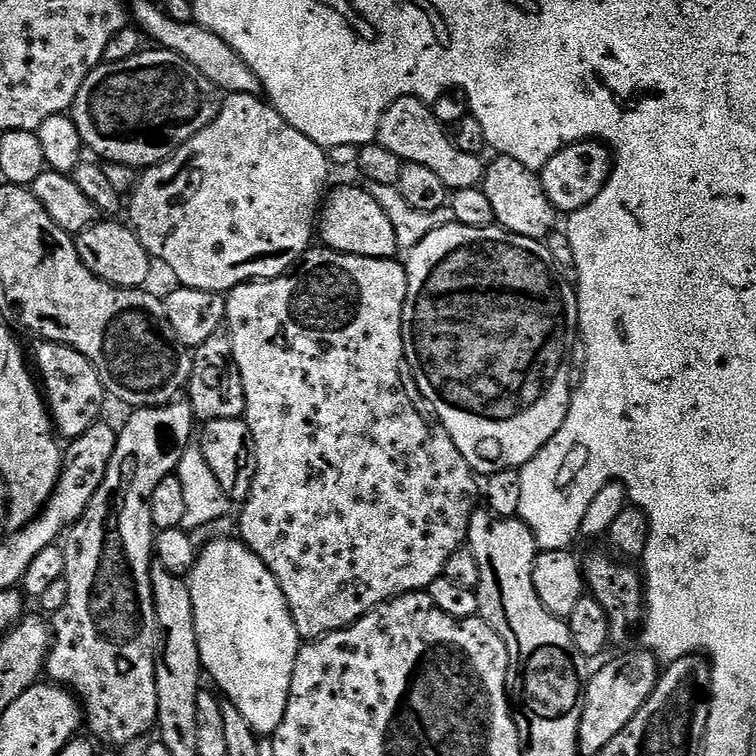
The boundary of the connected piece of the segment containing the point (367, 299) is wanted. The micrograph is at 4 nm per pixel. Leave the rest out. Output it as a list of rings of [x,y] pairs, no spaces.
[[[325,246],[305,252],[299,263],[295,265],[294,270],[285,272],[283,276],[275,276],[272,280],[250,280],[247,284],[234,286],[226,296],[228,302],[226,328],[232,337],[232,353],[236,359],[236,365],[240,371],[242,386],[246,394],[243,419],[247,420],[250,426],[252,437],[254,438],[254,446],[256,447],[256,473],[254,474],[254,482],[252,483],[250,494],[247,500],[243,501],[241,507],[244,509],[240,512],[240,533],[238,533],[238,536],[243,544],[267,566],[270,574],[274,574],[274,578],[286,598],[290,614],[294,618],[294,626],[298,630],[301,641],[304,642],[318,640],[326,634],[337,632],[339,628],[346,628],[349,624],[361,620],[371,608],[377,608],[380,604],[385,604],[387,600],[393,600],[396,596],[405,596],[407,592],[423,592],[427,590],[439,576],[444,575],[444,567],[446,566],[446,562],[450,562],[450,554],[454,554],[454,550],[465,547],[472,514],[478,508],[478,504],[476,504],[476,483],[478,483],[478,477],[472,471],[472,467],[466,462],[466,458],[462,458],[458,446],[454,446],[454,438],[450,438],[446,426],[442,426],[438,414],[432,409],[430,402],[422,394],[422,390],[418,390],[418,382],[414,378],[412,367],[406,358],[406,350],[404,349],[404,303],[407,297],[408,269],[399,259],[383,260],[382,258],[351,256],[349,253],[334,252],[331,248]]]

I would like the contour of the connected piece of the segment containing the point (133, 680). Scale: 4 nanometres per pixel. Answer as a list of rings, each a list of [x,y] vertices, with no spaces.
[[[173,402],[170,404],[163,404],[160,408],[138,408],[135,409],[131,413],[132,417],[129,418],[128,421],[124,424],[124,429],[119,429],[118,435],[116,436],[116,449],[114,450],[114,454],[110,458],[110,466],[106,470],[106,478],[102,478],[102,486],[98,486],[98,490],[94,494],[94,498],[89,502],[87,510],[85,510],[83,516],[80,517],[79,520],[76,521],[75,524],[71,525],[70,531],[67,533],[66,539],[63,541],[62,547],[64,553],[66,554],[66,570],[64,571],[64,581],[66,582],[66,586],[70,586],[70,594],[66,594],[66,606],[62,606],[62,610],[58,610],[51,617],[50,627],[52,630],[52,646],[48,650],[48,659],[46,661],[46,676],[51,683],[57,686],[63,686],[69,690],[71,690],[81,709],[82,709],[82,720],[86,725],[86,728],[89,728],[90,731],[93,732],[91,735],[95,737],[97,741],[101,740],[104,744],[116,744],[115,746],[123,746],[125,744],[129,744],[130,742],[134,742],[134,738],[138,738],[139,736],[149,735],[156,728],[156,715],[158,714],[158,690],[156,689],[156,615],[154,614],[154,594],[152,593],[152,566],[154,563],[154,529],[152,526],[152,519],[150,518],[150,506],[148,503],[150,502],[150,498],[154,494],[154,486],[158,486],[158,482],[162,482],[162,478],[166,478],[167,476],[173,475],[175,473],[176,468],[179,465],[179,460],[183,456],[183,452],[189,448],[189,446],[193,443],[194,440],[194,432],[192,436],[192,424],[194,425],[194,417],[192,415],[192,406],[187,402]]]

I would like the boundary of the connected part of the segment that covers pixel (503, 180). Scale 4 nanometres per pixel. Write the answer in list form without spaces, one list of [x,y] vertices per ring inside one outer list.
[[[497,155],[495,159],[493,164],[489,163],[485,167],[482,187],[486,198],[490,198],[490,206],[494,206],[496,224],[504,231],[513,232],[522,238],[547,241],[557,227],[558,213],[550,198],[546,198],[546,190],[542,190],[539,175],[509,156]]]

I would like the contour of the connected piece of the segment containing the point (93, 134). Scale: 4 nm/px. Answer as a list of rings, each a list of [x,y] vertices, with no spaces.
[[[145,50],[134,58],[126,58],[126,62],[113,64],[100,63],[82,82],[82,90],[78,90],[76,100],[70,109],[72,121],[80,135],[83,147],[88,148],[101,161],[122,163],[137,170],[147,170],[153,164],[174,155],[187,140],[194,138],[210,122],[214,122],[220,114],[222,93],[215,88],[186,58],[177,52],[163,50]]]

